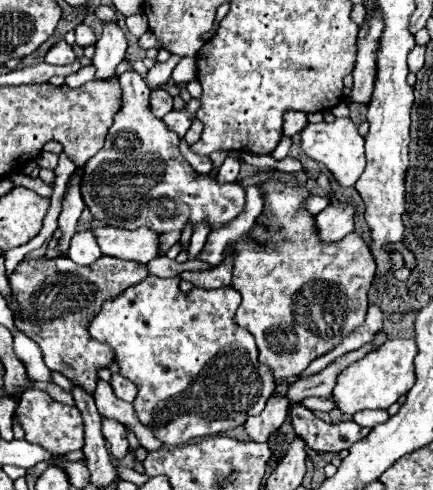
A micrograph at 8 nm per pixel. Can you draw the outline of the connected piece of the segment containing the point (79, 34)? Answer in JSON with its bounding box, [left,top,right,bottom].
[76,24,96,48]

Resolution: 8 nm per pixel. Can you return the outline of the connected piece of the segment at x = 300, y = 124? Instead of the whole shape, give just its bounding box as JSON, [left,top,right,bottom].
[284,112,308,136]

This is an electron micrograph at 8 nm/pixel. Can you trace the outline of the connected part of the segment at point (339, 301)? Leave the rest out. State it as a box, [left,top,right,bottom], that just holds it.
[226,180,376,380]

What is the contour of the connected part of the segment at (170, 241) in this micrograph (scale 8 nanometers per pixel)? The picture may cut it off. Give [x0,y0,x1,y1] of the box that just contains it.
[160,232,180,256]

